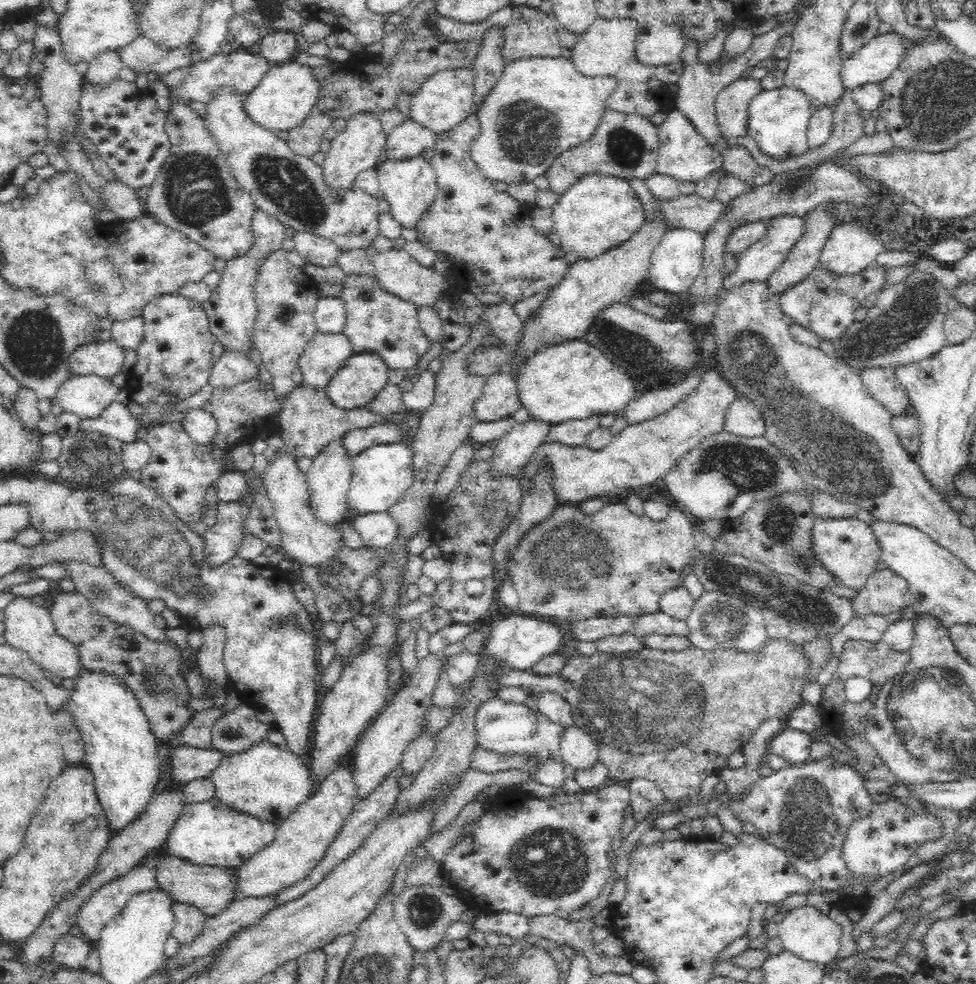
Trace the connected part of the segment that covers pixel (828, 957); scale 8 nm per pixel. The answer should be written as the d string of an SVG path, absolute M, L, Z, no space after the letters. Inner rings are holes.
M811 905L794 908L790 912L786 912L784 919L778 923L777 934L782 940L783 950L788 950L798 958L808 962L817 962L824 966L834 960L840 952L842 926Z

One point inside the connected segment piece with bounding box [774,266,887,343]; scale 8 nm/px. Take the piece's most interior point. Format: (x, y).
(825, 303)

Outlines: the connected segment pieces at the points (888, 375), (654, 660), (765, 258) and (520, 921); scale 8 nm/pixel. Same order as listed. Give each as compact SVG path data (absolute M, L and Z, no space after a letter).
M884 366L864 368L860 379L872 398L886 406L888 411L892 412L893 418L905 413L909 396L906 389L898 382L894 368Z
M769 638L768 643L765 643L764 647L758 650L742 651L734 649L714 649L714 650L700 650L694 646L686 648L686 650L680 650L677 652L654 650L644 646L638 652L626 652L621 654L612 654L604 652L602 650L596 651L592 656L576 655L567 659L566 665L562 668L560 674L552 676L538 676L531 672L507 669L507 673L504 674L504 680L502 687L506 686L519 686L526 689L531 694L539 694L544 691L552 691L561 694L564 700L571 706L571 712L573 714L573 724L580 730L594 739L594 743L598 748L598 761L604 765L604 768L608 769L608 776L611 781L617 781L619 783L628 783L636 778L647 778L651 780L660 788L663 792L664 803L670 804L669 810L664 810L663 814L669 814L670 812L681 812L685 804L684 799L691 800L696 798L700 800L702 798L700 786L702 781L710 774L716 774L727 766L728 757L734 752L739 752L742 744L746 745L750 736L753 736L756 729L759 728L762 722L767 721L769 718L778 718L786 721L788 714L793 710L800 707L804 700L801 697L802 688L805 684L806 674L811 669L811 660L808 659L806 650L803 649L803 644L794 643L792 639L776 639Z
M778 214L774 215L765 222L764 235L756 242L752 243L747 250L736 259L736 271L730 274L729 277L724 277L723 290L721 296L724 296L725 291L729 287L736 286L738 282L746 282L752 280L754 282L764 282L770 278L770 274L774 273L788 257L791 248L796 244L796 241L803 235L805 222L807 221L806 215L792 215L792 214Z
M511 912L483 913L476 918L473 928L480 932L480 938L489 932L498 936L510 936L512 941L522 941L531 937L531 928L527 916Z

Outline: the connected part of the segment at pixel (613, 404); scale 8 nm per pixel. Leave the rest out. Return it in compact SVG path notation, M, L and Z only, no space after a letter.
M583 339L562 340L535 352L515 374L520 401L531 418L557 425L616 413L637 398L636 381Z

